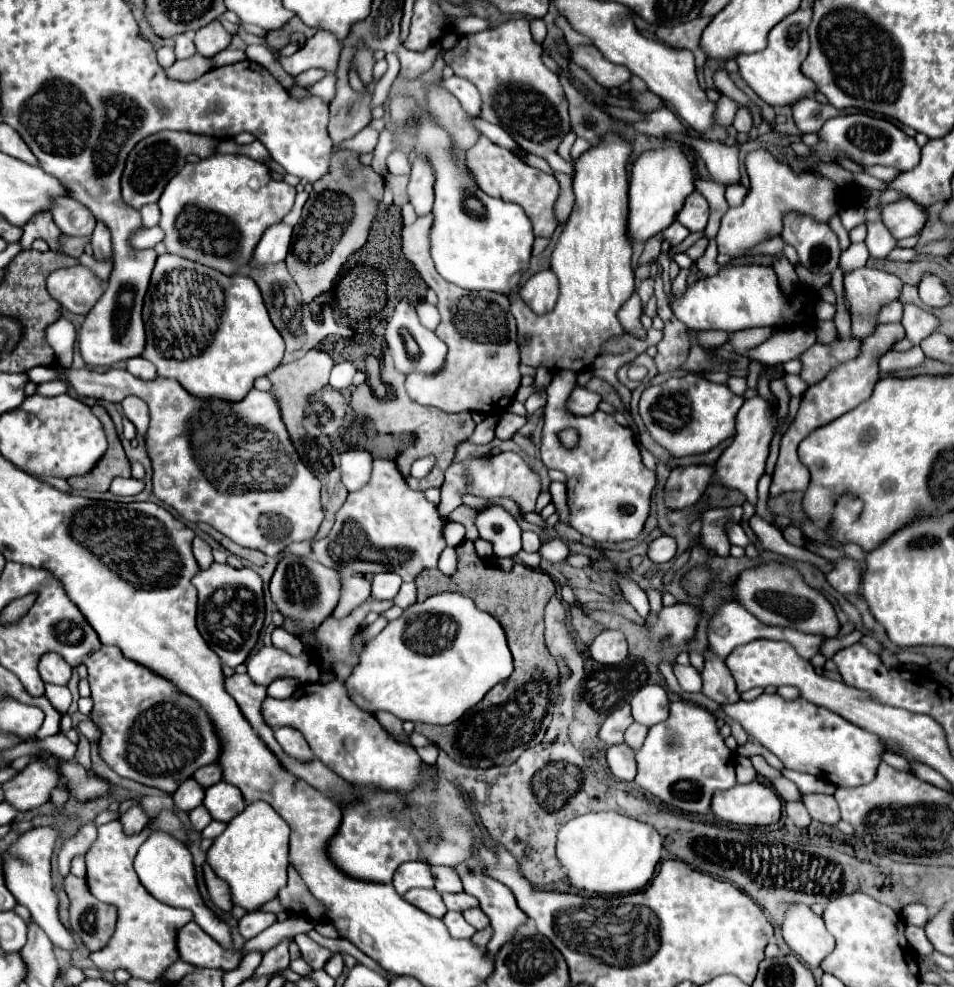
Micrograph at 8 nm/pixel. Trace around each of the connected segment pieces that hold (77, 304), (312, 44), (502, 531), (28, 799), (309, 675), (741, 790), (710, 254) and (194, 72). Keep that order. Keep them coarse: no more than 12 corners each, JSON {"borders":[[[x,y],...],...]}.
{"borders":[[[89,267],[57,269],[49,293],[71,313],[89,313],[105,283]],[[317,31],[295,55],[281,57],[287,73],[311,67],[335,73],[339,39]],[[503,507],[477,513],[497,557],[521,551],[521,527]],[[31,761],[5,783],[5,801],[29,811],[49,801],[61,773]],[[261,647],[247,659],[255,685],[279,677],[319,681],[319,669],[307,653],[291,657]],[[751,781],[717,791],[711,813],[731,825],[771,825],[781,797]],[[711,239],[705,255],[697,261],[707,277],[719,271],[715,263],[717,243]],[[201,55],[175,61],[165,73],[175,81],[193,81],[211,69]]]}

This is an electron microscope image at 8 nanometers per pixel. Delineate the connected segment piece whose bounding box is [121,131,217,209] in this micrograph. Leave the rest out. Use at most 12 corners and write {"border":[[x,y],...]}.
{"border":[[161,131],[141,139],[121,177],[133,209],[159,201],[187,153],[215,153],[213,137]]}

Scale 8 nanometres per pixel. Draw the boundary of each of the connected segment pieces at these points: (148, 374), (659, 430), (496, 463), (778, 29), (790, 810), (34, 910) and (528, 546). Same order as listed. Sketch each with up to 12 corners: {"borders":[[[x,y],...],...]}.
{"borders":[[[131,357],[127,371],[139,379],[155,379],[157,369],[143,357]],[[695,373],[649,385],[639,413],[673,457],[735,435],[743,397]],[[511,451],[451,463],[439,513],[463,495],[535,511],[539,475]],[[813,9],[777,23],[767,47],[739,53],[745,83],[769,105],[815,91],[801,73]],[[785,803],[785,813],[801,829],[811,817],[803,803]],[[33,827],[5,855],[7,887],[53,945],[75,951],[51,881],[57,827]],[[523,533],[523,551],[539,551],[541,539],[537,533]]]}

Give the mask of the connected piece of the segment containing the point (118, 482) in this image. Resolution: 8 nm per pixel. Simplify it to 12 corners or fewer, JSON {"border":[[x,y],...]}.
{"border":[[113,479],[113,495],[137,495],[143,491],[143,481]]}

